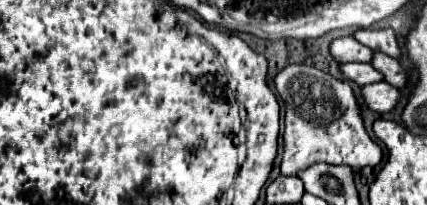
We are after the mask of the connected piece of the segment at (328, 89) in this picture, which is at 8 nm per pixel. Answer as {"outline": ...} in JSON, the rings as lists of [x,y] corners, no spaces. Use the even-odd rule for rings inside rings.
{"outline":[[[292,64],[280,70],[274,78],[276,90],[284,102],[284,156],[282,156],[282,174],[296,176],[312,164],[334,164],[334,166],[352,166],[354,170],[362,170],[366,166],[374,168],[382,162],[382,148],[368,136],[362,120],[362,106],[358,104],[352,86],[346,80],[338,80],[318,68]]]}

